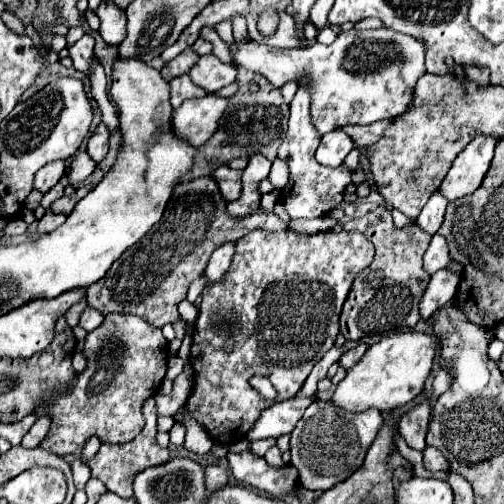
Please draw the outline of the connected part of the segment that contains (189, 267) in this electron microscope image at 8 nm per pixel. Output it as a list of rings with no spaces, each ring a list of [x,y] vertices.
[[[211,176],[179,184],[179,188],[175,188],[175,196],[171,196],[171,204],[167,204],[163,220],[159,220],[159,224],[155,224],[155,228],[151,228],[139,244],[135,244],[135,248],[123,252],[103,280],[87,288],[87,306],[101,314],[135,314],[159,328],[163,324],[177,322],[177,304],[187,298],[189,284],[201,276],[213,250],[229,240],[239,240],[257,228],[285,230],[287,224],[273,212],[265,212],[261,208],[243,218],[231,216],[219,186]]]

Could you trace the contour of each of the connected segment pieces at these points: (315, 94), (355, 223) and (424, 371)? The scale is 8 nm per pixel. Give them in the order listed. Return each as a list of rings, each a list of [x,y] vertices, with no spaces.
[[[391,28],[341,32],[331,46],[311,44],[303,50],[277,50],[257,44],[251,38],[233,42],[229,54],[235,66],[265,76],[275,88],[287,80],[307,80],[311,88],[311,116],[321,134],[345,124],[373,124],[401,116],[413,102],[417,80],[425,70],[425,46],[407,34]]]
[[[385,206],[375,208],[363,218],[355,218],[343,224],[343,230],[363,232],[375,246],[373,264],[355,278],[349,296],[341,312],[341,334],[347,340],[361,340],[371,334],[385,334],[397,328],[413,328],[419,322],[419,302],[429,284],[429,276],[423,268],[423,254],[429,246],[431,234],[419,226],[397,228],[391,222],[391,212]]]
[[[407,330],[407,332],[397,332],[393,336],[387,336],[373,344],[363,360],[349,368],[347,376],[337,384],[337,390],[331,398],[331,402],[353,410],[361,412],[367,410],[369,406],[377,410],[395,410],[411,400],[415,400],[425,386],[425,380],[431,374],[433,360],[439,350],[439,336],[419,332],[419,330]]]

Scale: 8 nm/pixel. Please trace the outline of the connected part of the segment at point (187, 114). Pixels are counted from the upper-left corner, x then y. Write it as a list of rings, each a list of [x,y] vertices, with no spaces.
[[[219,94],[185,100],[177,110],[173,110],[171,124],[179,136],[191,140],[195,146],[201,146],[215,134],[219,120],[227,110],[227,102],[229,98]]]

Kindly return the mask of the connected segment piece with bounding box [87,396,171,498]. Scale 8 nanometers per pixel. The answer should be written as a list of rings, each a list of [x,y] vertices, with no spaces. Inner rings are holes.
[[[152,396],[145,401],[143,406],[143,414],[145,414],[145,428],[139,432],[139,436],[127,444],[107,444],[103,442],[99,452],[87,462],[87,466],[91,468],[91,474],[95,478],[99,478],[111,492],[123,496],[123,498],[131,498],[133,496],[133,474],[147,468],[147,466],[155,466],[155,464],[163,464],[169,460],[171,450],[169,448],[161,448],[157,444],[157,412],[155,412],[155,399]]]

